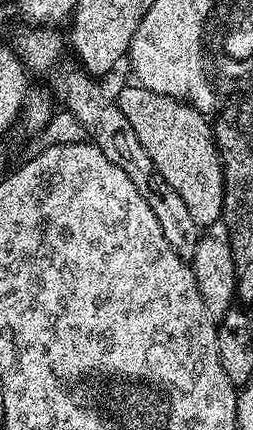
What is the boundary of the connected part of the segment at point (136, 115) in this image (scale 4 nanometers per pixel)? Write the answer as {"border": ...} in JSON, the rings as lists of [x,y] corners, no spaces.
{"border":[[[137,84],[123,85],[116,94],[116,103],[165,180],[166,190],[182,201],[187,216],[198,226],[217,223],[224,204],[224,172],[218,145],[214,143],[214,127],[207,115],[187,102]]]}

